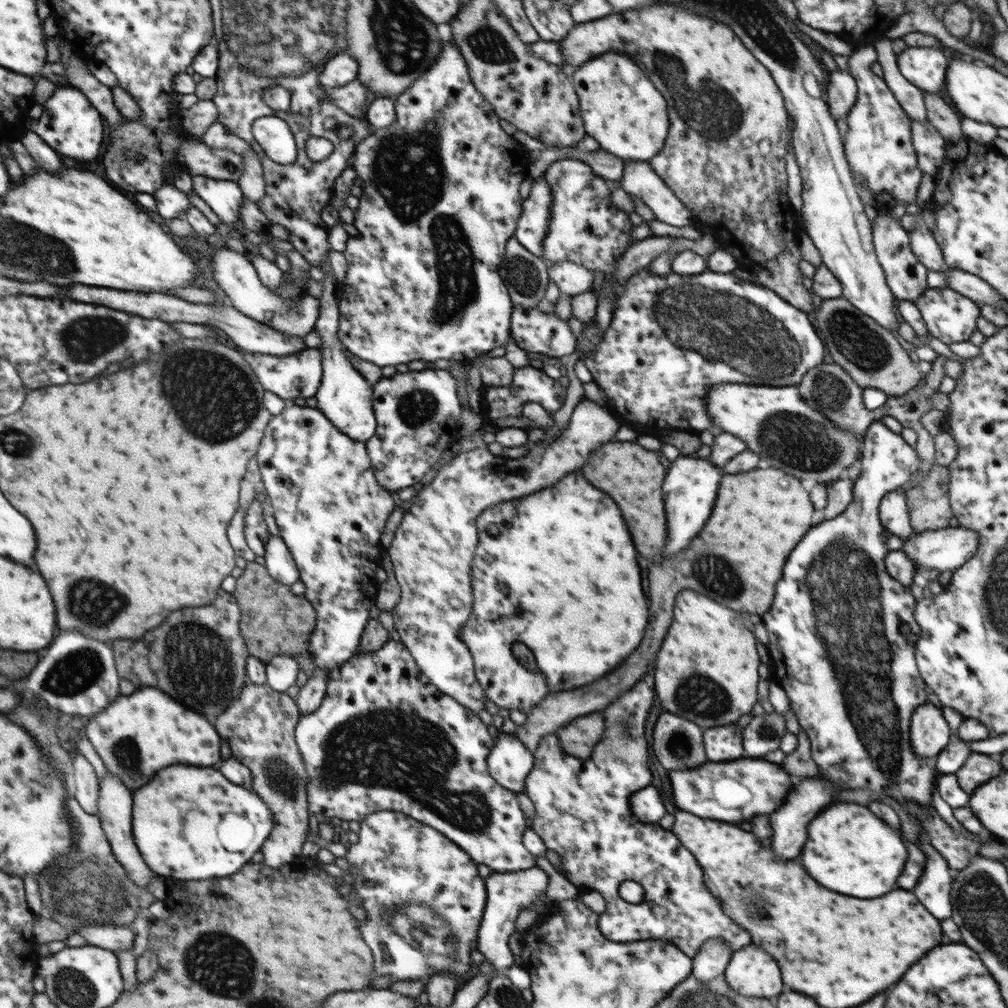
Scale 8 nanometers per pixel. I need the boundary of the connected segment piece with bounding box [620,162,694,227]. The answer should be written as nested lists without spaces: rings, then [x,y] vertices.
[[[625,162],[621,187],[644,201],[656,219],[670,226],[691,223],[693,214],[674,195],[670,187],[656,174],[649,162]]]

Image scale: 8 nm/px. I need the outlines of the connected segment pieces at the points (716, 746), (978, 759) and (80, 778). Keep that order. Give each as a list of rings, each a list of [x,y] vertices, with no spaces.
[[[734,724],[715,726],[704,732],[704,748],[706,757],[711,762],[742,759],[744,747],[740,728]]]
[[[972,753],[966,763],[960,768],[955,776],[960,788],[971,795],[984,782],[988,783],[992,778],[1004,772],[997,757],[981,753]]]
[[[74,753],[75,774],[71,777],[74,790],[74,798],[88,814],[99,814],[98,788],[100,782],[97,780],[93,765],[78,753]]]

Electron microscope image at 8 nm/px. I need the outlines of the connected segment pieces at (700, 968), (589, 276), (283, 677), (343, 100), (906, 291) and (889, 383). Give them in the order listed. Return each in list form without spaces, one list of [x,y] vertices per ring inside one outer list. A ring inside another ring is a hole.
[[[712,938],[700,946],[698,954],[694,956],[691,974],[694,974],[696,980],[700,980],[701,983],[723,977],[731,956],[732,950],[726,942],[720,938]]]
[[[558,262],[548,268],[548,273],[554,279],[560,292],[570,297],[587,292],[594,282],[593,272],[574,262]]]
[[[279,655],[266,663],[266,682],[272,689],[285,693],[297,682],[300,663],[292,655]]]
[[[352,81],[340,87],[327,87],[326,94],[346,114],[364,118],[368,100],[368,87],[364,83]]]
[[[882,202],[883,212],[871,222],[873,245],[877,254],[879,264],[883,268],[885,280],[892,292],[892,295],[898,300],[908,300],[912,303],[929,288],[927,285],[927,268],[924,267],[916,255],[911,251],[910,232],[906,231],[900,225],[900,219],[892,217],[889,212],[890,204]]]
[[[843,297],[827,299],[819,305],[818,311],[816,311],[816,318],[812,320],[812,325],[819,338],[824,341],[826,351],[830,352],[832,360],[842,366],[858,386],[863,389],[876,388],[882,390],[888,398],[890,396],[903,396],[916,385],[920,385],[923,374],[908,357],[908,351],[904,349],[892,333],[879,326],[873,318],[866,316]]]

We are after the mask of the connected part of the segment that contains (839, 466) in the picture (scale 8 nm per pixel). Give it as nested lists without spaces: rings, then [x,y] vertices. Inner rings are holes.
[[[716,384],[708,390],[706,413],[712,419],[718,431],[724,431],[742,438],[748,444],[748,450],[760,454],[758,468],[782,468],[786,474],[804,478],[806,474],[814,482],[829,484],[846,475],[850,466],[858,465],[861,456],[860,441],[850,431],[836,427],[834,421],[812,409],[804,400],[797,385],[780,386],[744,386],[744,384]]]

